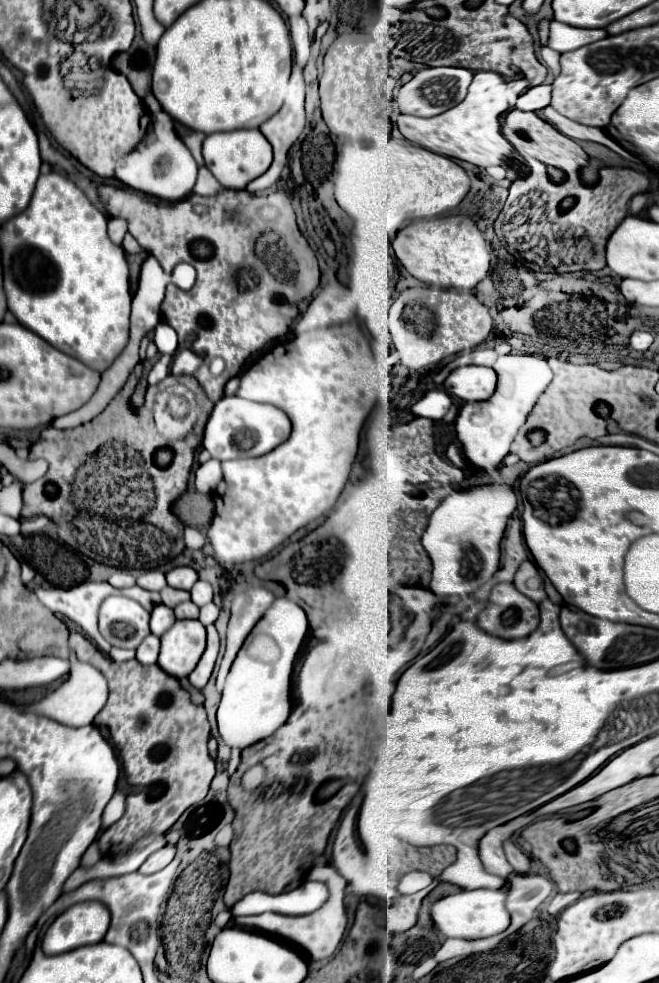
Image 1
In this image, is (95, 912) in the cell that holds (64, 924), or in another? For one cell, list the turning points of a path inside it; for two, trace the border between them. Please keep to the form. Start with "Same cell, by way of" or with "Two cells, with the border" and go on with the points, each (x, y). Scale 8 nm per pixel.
Same cell, by way of (83, 908)

